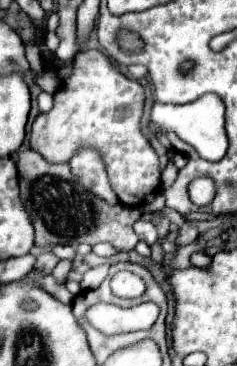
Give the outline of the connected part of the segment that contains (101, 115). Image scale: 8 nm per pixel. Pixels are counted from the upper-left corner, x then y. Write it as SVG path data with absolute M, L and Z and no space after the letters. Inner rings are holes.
M82 50L74 58L74 72L70 78L64 80L62 88L54 94L54 108L46 114L40 114L32 124L32 136L30 146L32 150L44 154L48 162L68 162L72 154L82 146L90 144L104 154L104 164L108 170L110 186L116 192L119 202L128 206L140 206L146 194L156 190L160 186L160 162L158 154L150 146L148 138L140 130L140 118L144 110L144 88L138 80L126 78L108 56L104 56L100 50Z

